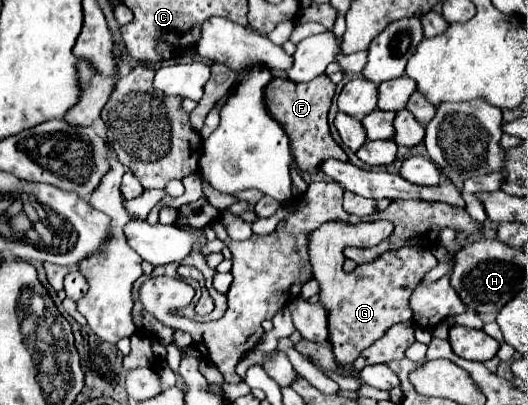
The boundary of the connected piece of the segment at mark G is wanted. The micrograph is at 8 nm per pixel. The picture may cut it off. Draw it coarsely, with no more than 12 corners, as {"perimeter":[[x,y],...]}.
{"perimeter":[[327,221],[307,239],[329,341],[349,367],[413,319],[411,291],[437,265],[399,247],[353,273],[361,225]]}

